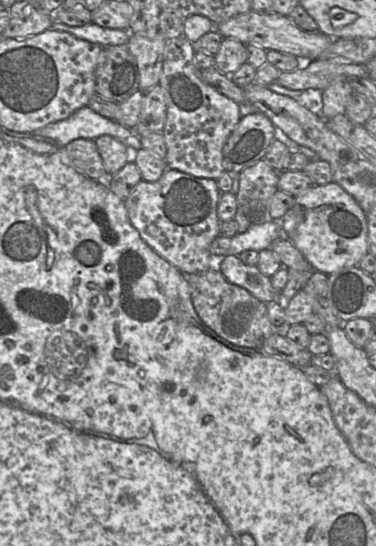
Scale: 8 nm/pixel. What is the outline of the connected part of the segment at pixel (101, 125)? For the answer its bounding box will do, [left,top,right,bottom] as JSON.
[32,106,142,154]

